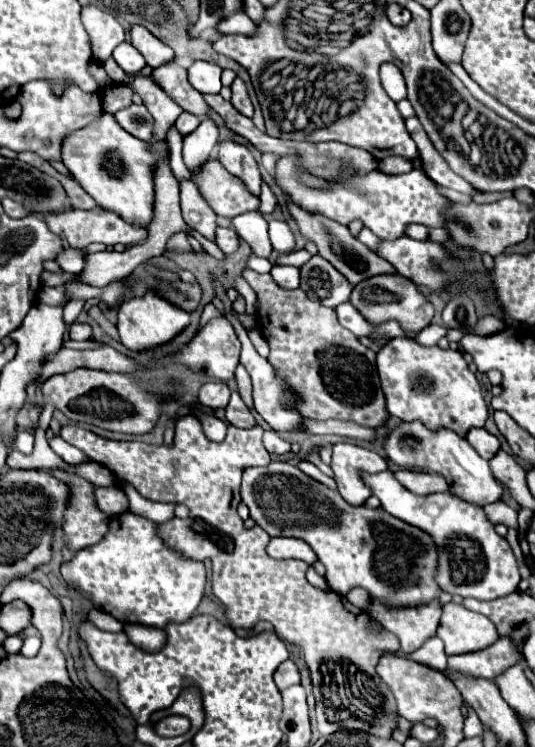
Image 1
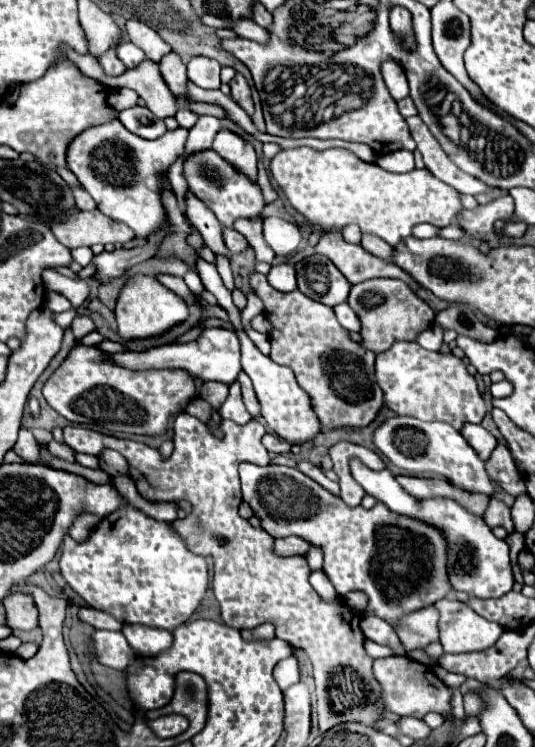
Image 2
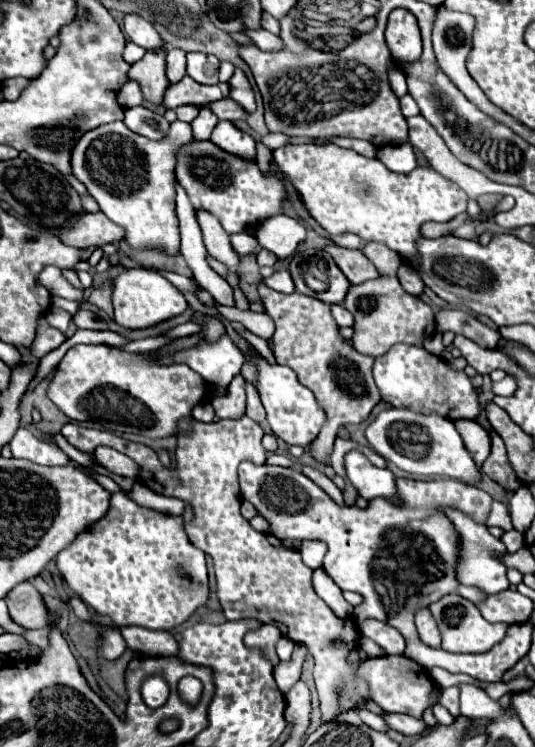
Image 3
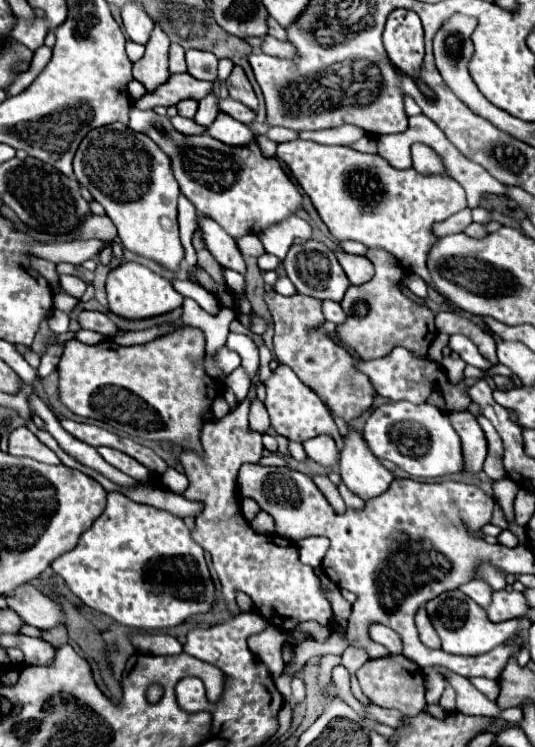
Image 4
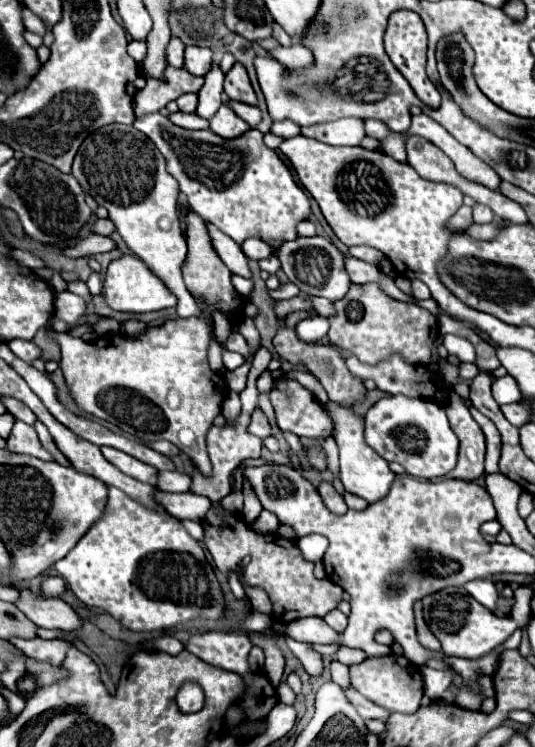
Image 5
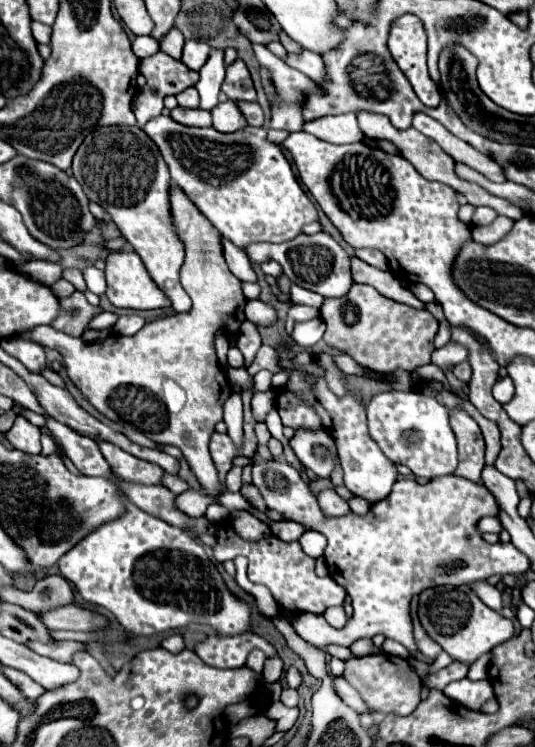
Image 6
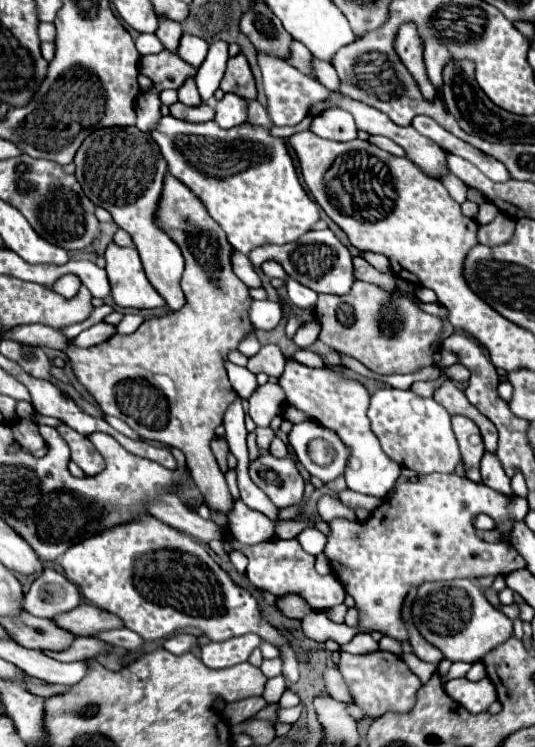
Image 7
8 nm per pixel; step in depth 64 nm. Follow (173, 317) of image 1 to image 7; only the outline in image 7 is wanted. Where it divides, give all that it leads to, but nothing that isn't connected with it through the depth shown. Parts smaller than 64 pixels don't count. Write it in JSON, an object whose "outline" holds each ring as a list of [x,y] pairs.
{"outline":[[[114,242],[108,246],[108,282],[110,296],[122,308],[160,308],[164,298],[148,282],[136,248],[120,248]]]}

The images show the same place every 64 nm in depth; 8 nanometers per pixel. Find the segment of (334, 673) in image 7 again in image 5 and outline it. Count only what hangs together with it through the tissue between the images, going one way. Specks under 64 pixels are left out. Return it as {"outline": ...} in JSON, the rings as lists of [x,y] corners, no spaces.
{"outline":[[[354,688],[346,690],[344,694],[346,694],[346,698],[350,700],[350,704],[358,710],[358,714],[360,714],[364,720],[372,720],[372,718],[378,718],[378,720],[388,720],[390,712],[388,712],[386,708],[380,708],[380,706],[376,706],[374,702],[366,700],[366,698],[364,698],[360,692],[356,692]]]}

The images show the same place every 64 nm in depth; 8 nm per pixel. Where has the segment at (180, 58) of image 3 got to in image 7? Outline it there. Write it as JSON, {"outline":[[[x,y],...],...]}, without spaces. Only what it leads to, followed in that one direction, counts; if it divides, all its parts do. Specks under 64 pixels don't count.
{"outline":[[[164,20],[158,24],[156,36],[160,36],[160,42],[164,42],[164,48],[168,52],[176,52],[178,44],[180,44],[180,36],[182,36],[182,26],[178,22]]]}

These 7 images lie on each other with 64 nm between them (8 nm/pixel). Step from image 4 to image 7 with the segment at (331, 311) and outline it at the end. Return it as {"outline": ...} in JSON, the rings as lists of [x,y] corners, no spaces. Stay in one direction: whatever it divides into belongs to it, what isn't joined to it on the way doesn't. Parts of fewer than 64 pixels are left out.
{"outline":[[[288,280],[286,282],[288,286],[288,298],[290,298],[290,304],[294,306],[300,306],[300,308],[314,308],[316,306],[316,300],[318,300],[318,294],[302,284],[298,284],[296,280]]]}

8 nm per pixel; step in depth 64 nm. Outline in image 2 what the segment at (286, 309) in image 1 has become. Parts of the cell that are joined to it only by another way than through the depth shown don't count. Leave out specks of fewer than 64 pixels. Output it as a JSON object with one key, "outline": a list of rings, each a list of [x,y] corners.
{"outline":[[[258,272],[250,274],[250,286],[264,302],[264,316],[272,324],[268,334],[272,344],[270,358],[280,366],[292,368],[296,382],[312,398],[312,408],[316,408],[324,432],[340,424],[352,424],[354,428],[372,424],[384,406],[384,394],[374,376],[376,354],[350,338],[350,332],[338,324],[330,306],[304,296],[300,290],[278,292]]]}

